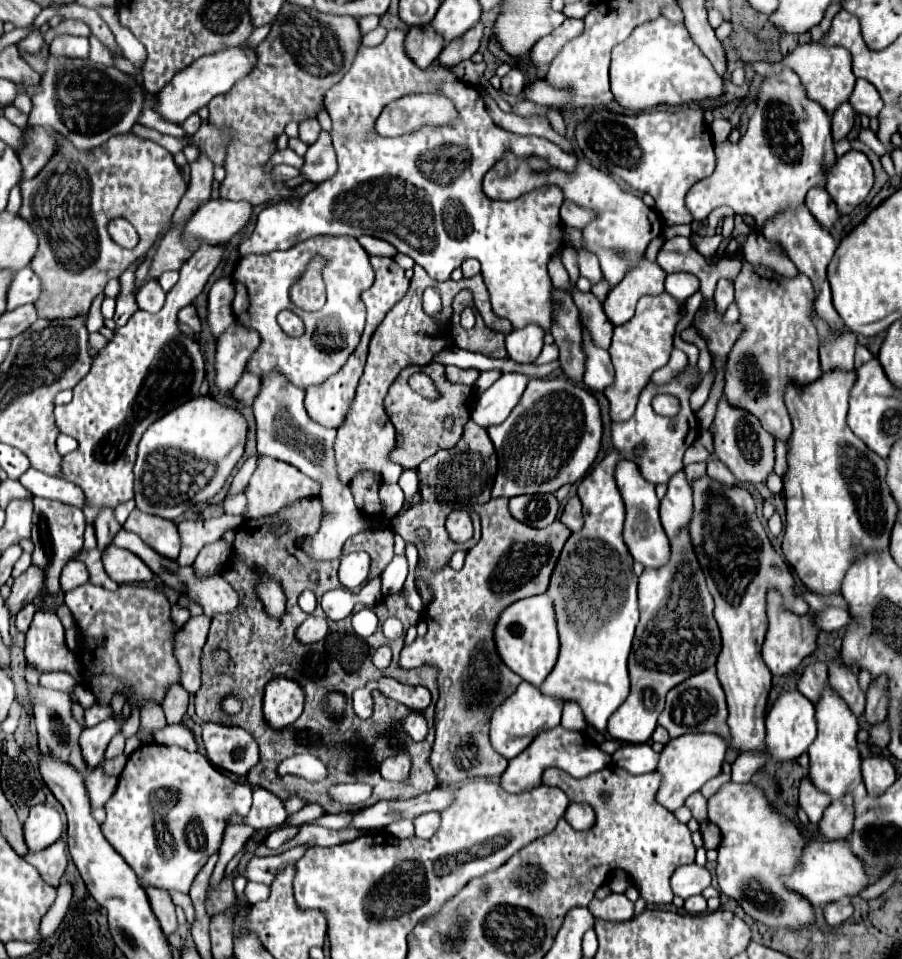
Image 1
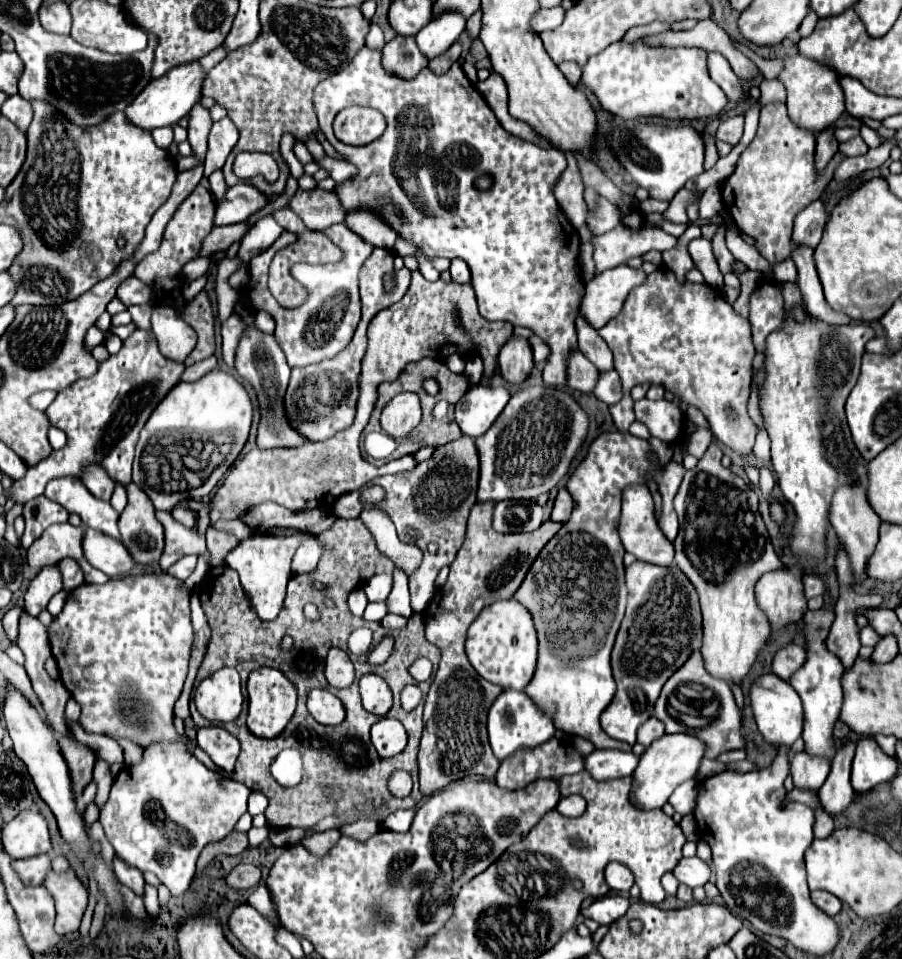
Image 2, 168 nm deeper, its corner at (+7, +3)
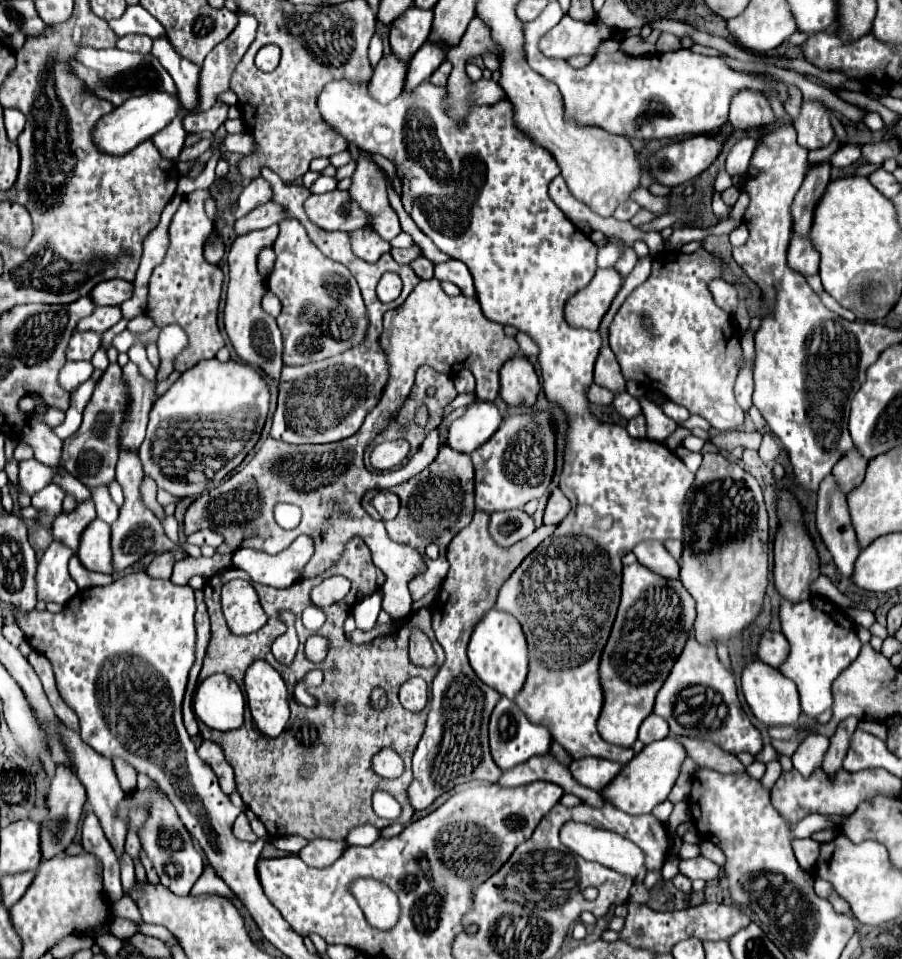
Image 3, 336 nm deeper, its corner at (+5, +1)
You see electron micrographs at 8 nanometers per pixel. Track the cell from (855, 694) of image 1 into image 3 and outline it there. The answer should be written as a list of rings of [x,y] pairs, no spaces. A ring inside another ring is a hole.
[[[829,475],[827,479],[823,479],[821,487],[819,487],[819,499],[817,499],[817,529],[821,533],[821,539],[823,543],[827,545],[829,553],[833,555],[833,561],[835,561],[835,567],[837,571],[851,579],[853,573],[855,573],[855,561],[861,553],[861,547],[857,543],[857,535],[855,535],[855,529],[853,529],[853,523],[851,523],[851,517],[849,517],[849,509],[847,509],[847,501],[843,501],[843,495],[839,495],[839,491],[835,491],[835,479],[833,475]]]

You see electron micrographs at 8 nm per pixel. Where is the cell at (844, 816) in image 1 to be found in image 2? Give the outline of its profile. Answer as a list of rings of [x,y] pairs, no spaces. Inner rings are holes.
[[[847,741],[843,747],[837,749],[831,761],[831,773],[819,789],[819,799],[823,809],[831,815],[841,815],[853,801],[853,787],[851,787],[851,761],[855,753],[855,741]]]

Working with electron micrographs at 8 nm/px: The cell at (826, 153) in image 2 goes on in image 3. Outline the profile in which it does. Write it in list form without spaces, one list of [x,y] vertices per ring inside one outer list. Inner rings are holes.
[[[821,161],[809,167],[803,187],[795,195],[793,201],[793,231],[799,235],[807,235],[813,225],[813,215],[819,199],[823,197],[831,175],[831,163]]]

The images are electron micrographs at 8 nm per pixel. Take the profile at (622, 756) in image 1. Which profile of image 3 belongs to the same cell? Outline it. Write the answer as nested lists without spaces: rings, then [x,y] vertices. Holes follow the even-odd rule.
[[[583,757],[583,759],[575,759],[569,765],[569,769],[579,783],[583,783],[589,789],[601,791],[619,775],[623,765],[601,757]]]

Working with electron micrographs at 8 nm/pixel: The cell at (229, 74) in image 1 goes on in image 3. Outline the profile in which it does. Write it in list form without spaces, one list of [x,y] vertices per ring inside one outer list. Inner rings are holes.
[[[151,91],[147,95],[139,95],[135,99],[129,99],[121,107],[115,107],[111,115],[105,115],[95,125],[95,145],[99,151],[105,151],[109,155],[123,155],[131,151],[141,141],[151,139],[155,133],[159,133],[163,127],[167,127],[181,111],[179,97],[167,91]]]

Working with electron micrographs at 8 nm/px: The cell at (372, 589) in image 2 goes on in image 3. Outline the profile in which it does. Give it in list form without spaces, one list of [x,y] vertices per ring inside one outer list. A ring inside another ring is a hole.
[[[375,591],[371,595],[367,595],[363,601],[359,601],[355,607],[353,607],[353,615],[355,615],[355,621],[357,621],[357,629],[371,629],[377,621],[377,615],[381,611],[381,593]]]

